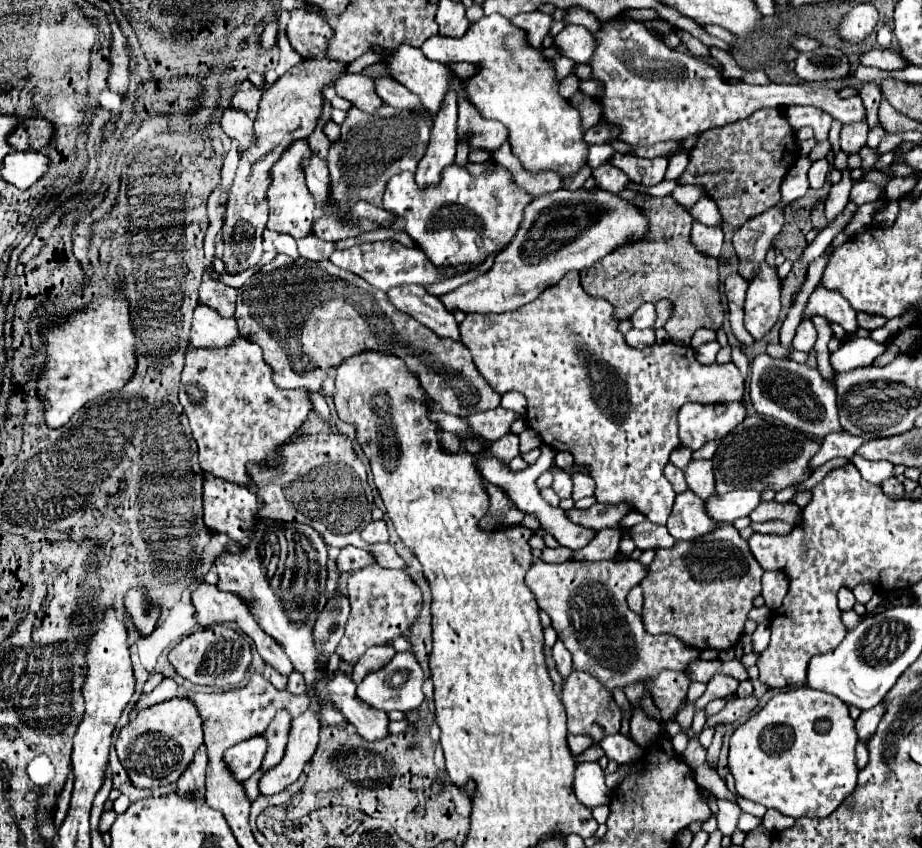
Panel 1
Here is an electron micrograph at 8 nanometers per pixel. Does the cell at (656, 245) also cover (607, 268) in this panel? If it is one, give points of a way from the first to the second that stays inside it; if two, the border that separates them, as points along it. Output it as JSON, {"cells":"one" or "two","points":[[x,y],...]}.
{"cells":"one","points":[[644,246]]}

